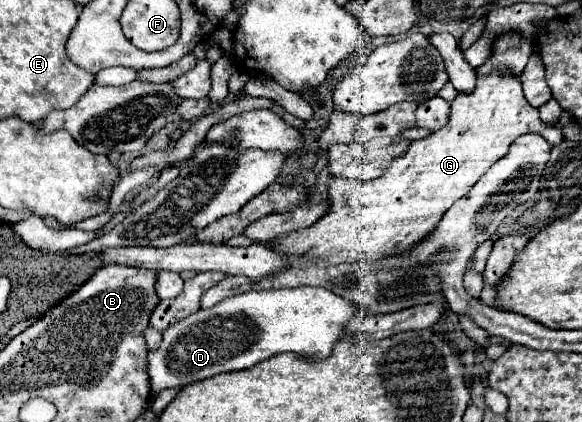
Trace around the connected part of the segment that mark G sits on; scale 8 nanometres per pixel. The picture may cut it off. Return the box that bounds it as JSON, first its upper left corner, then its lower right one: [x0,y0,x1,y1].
[202,70,564,314]

